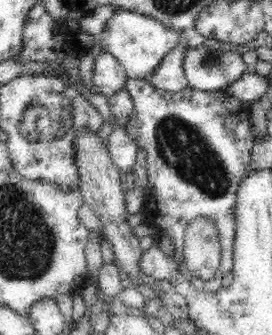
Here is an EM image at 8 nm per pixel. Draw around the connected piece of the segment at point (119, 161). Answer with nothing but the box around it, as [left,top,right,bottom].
[109,128,139,173]

